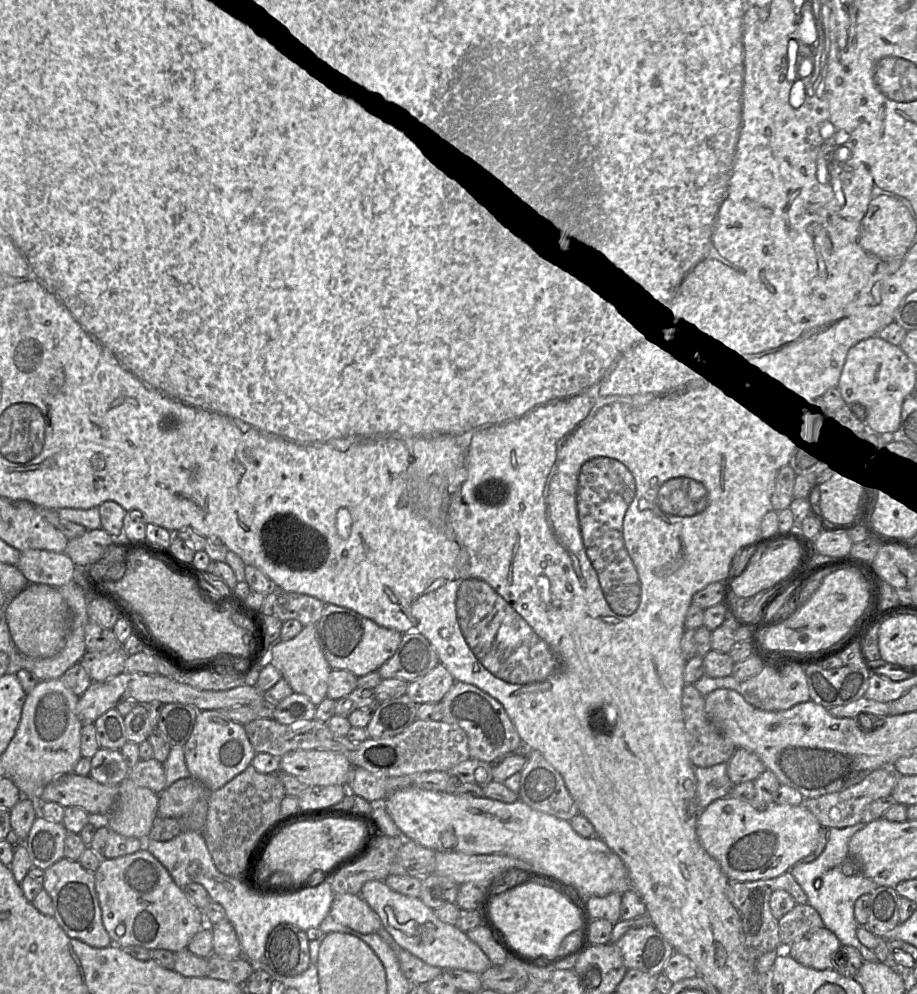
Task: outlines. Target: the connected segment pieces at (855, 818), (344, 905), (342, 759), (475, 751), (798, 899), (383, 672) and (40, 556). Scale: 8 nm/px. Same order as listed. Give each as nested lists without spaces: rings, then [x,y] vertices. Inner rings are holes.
[[[882,767],[871,772],[860,783],[842,791],[821,795],[804,800],[803,805],[811,811],[824,828],[845,828],[856,825],[862,821],[863,812],[867,805],[878,798],[890,796],[899,776],[893,767]]]
[[[353,894],[335,895],[329,914],[338,923],[362,934],[377,933],[383,927],[379,915]]]
[[[325,749],[293,750],[280,757],[280,771],[297,777],[308,786],[346,785],[351,767],[346,756]]]
[[[455,681],[440,703],[442,721],[457,724],[466,732],[470,758],[492,763],[499,756],[522,745],[522,740],[503,705],[475,685]]]
[[[789,871],[771,879],[729,882],[728,885],[728,898],[741,919],[745,948],[755,958],[775,951],[781,945],[779,920],[773,916],[769,904],[770,896],[775,890],[788,892],[797,904],[807,904],[807,895]]]
[[[403,633],[395,653],[377,671],[382,679],[398,678],[411,682],[429,673],[439,663],[433,645],[425,636],[420,633]]]
[[[29,549],[20,551],[16,567],[26,577],[29,584],[46,584],[60,587],[74,578],[75,564],[65,552]]]

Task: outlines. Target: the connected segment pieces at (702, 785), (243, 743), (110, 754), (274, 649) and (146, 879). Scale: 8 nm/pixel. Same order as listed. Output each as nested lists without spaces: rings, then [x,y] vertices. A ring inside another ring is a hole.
[[[722,762],[710,767],[695,767],[697,778],[697,801],[701,810],[712,801],[729,795],[733,783],[727,774],[727,763]]]
[[[218,710],[198,712],[193,730],[183,750],[190,776],[202,783],[209,791],[223,787],[243,772],[256,754],[244,726],[230,720]]]
[[[99,748],[91,758],[89,776],[101,784],[119,785],[129,768],[118,749]]]
[[[308,624],[293,638],[279,639],[264,653],[264,662],[273,664],[294,692],[307,696],[316,706],[327,696],[328,678],[332,670],[317,639],[316,625]]]
[[[146,848],[117,858],[102,858],[94,876],[102,921],[112,944],[121,948],[141,946],[149,950],[166,949],[178,952],[186,949],[190,940],[205,926],[203,911],[187,897],[168,870]]]

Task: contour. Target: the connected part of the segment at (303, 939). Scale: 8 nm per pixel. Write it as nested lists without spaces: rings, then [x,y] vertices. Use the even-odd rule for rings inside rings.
[[[280,924],[270,933],[265,962],[277,974],[294,977],[310,966],[309,940],[305,931],[292,924]]]

